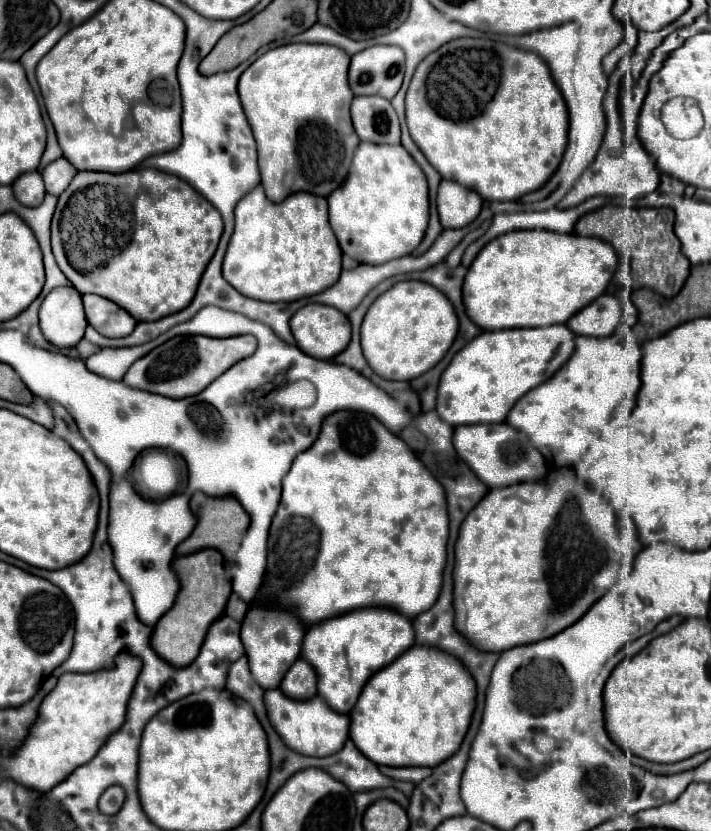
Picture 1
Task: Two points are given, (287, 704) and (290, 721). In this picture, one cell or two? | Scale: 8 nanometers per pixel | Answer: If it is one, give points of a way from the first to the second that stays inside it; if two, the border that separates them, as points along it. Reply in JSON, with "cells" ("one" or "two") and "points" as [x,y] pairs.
{"cells":"one","points":[[295,720]]}

